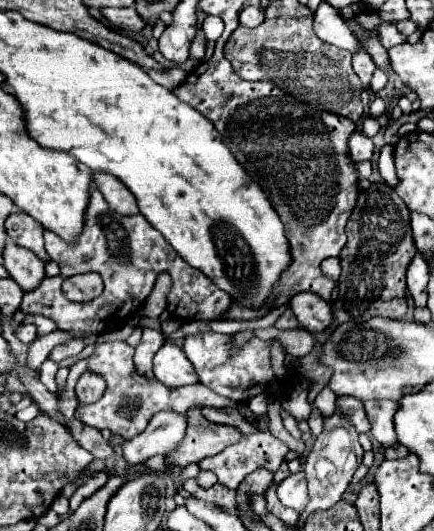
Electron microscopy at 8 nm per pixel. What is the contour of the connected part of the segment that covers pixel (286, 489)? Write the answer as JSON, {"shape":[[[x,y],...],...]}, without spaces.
{"shape":[[[297,471],[297,473],[291,473],[287,479],[283,479],[277,485],[277,495],[279,495],[279,499],[281,499],[283,505],[295,509],[297,513],[303,513],[303,509],[309,503],[305,473]]]}

